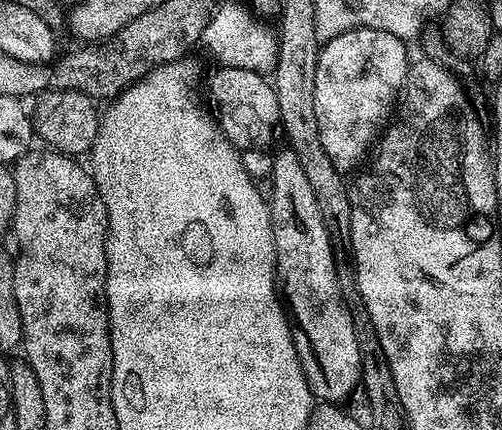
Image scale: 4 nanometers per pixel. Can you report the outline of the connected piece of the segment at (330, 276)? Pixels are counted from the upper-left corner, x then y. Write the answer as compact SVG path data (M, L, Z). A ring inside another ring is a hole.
M291 149L275 152L274 174L270 180L270 210L272 236L276 250L276 282L286 314L292 325L292 340L302 365L308 387L317 400L333 405L343 404L344 398L360 387L360 354L358 340L354 337L354 321L350 309L346 309L342 289L338 285L336 262L332 256L332 242L322 225L322 213L318 213L318 200L310 190L310 181L302 173L302 165Z

